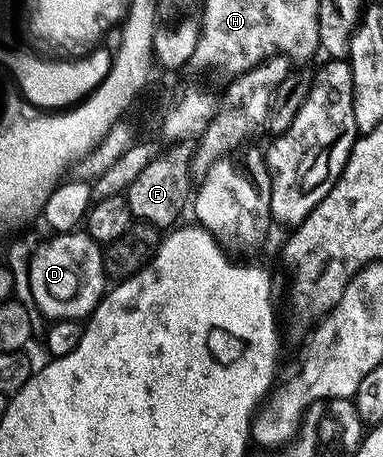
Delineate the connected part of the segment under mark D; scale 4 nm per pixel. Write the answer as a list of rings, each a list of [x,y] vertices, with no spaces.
[[[77,229],[67,233],[56,233],[49,243],[44,243],[27,260],[29,285],[33,291],[35,310],[44,314],[48,321],[58,319],[87,320],[93,309],[106,294],[106,276],[104,274],[104,252],[101,244],[93,241],[83,230]]]

